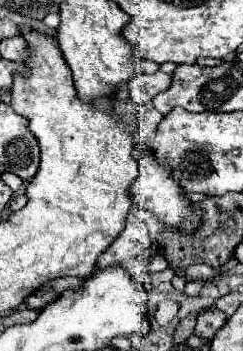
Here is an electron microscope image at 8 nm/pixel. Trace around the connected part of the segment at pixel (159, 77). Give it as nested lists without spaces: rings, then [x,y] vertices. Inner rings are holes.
[[[157,71],[153,75],[135,75],[127,81],[127,87],[131,91],[131,99],[139,105],[147,105],[151,103],[151,99],[165,91],[167,87],[171,85],[171,75],[163,73],[163,71]]]

